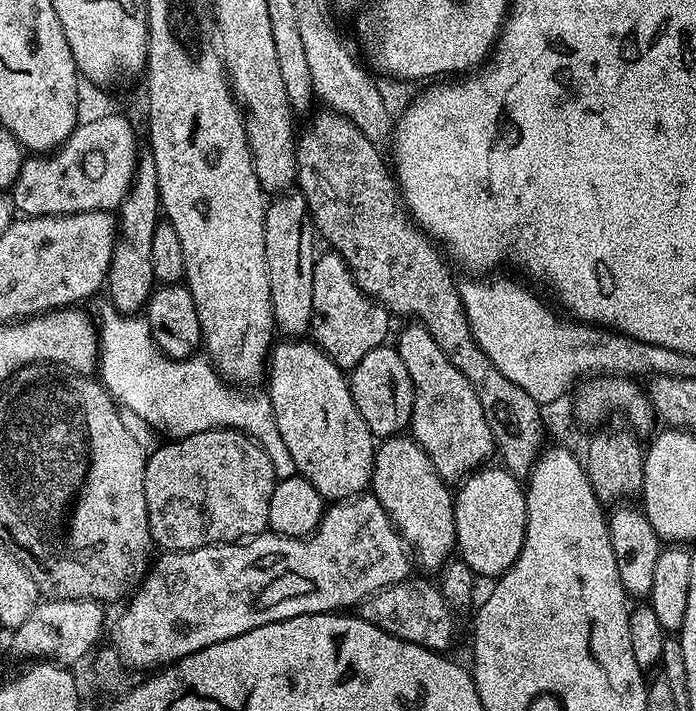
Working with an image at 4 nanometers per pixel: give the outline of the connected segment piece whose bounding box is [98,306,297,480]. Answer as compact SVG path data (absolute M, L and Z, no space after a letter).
M105 306L100 312L100 320L98 316L98 335L100 338L98 376L108 389L109 396L120 408L129 408L138 418L145 420L161 437L179 438L190 434L202 434L215 428L233 428L236 432L245 432L263 450L266 458L270 458L270 466L274 466L277 480L297 475L294 457L290 455L286 442L282 442L282 434L278 434L274 406L267 391L252 392L256 390L241 390L233 386L217 372L211 360L200 354L187 356L184 360L171 360L156 345L152 337L152 327L140 314L125 314L117 312L111 306Z

